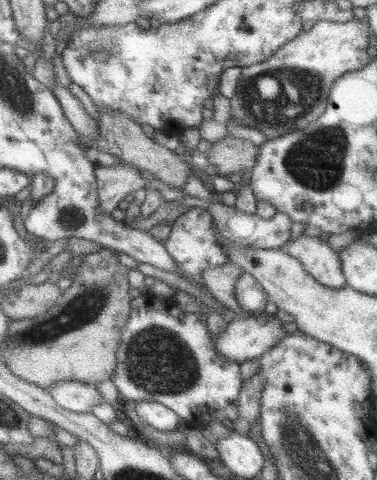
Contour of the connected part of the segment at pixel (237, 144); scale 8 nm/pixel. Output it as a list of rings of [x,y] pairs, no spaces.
[[[229,136],[214,142],[207,157],[210,164],[218,169],[218,175],[226,177],[239,172],[247,177],[258,163],[259,151],[261,145]]]

